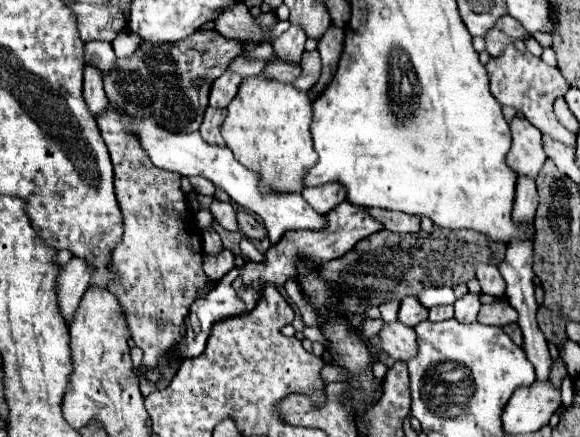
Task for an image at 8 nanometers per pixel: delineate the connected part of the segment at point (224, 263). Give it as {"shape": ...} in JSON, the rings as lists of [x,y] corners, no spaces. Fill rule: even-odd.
{"shape":[[[225,249],[216,256],[203,255],[203,272],[211,280],[221,280],[231,268],[233,268],[233,254],[225,254]]]}

